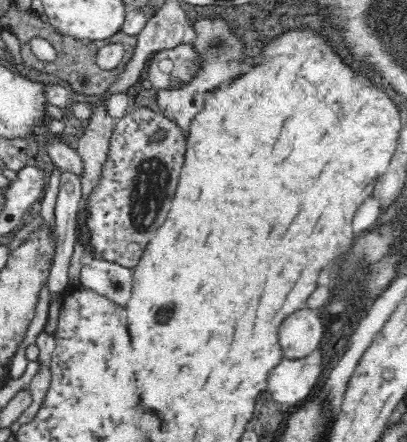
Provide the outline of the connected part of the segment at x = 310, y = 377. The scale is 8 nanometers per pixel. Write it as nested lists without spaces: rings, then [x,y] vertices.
[[[315,350],[301,360],[283,360],[270,370],[263,390],[279,404],[301,402],[321,377],[321,351]]]

